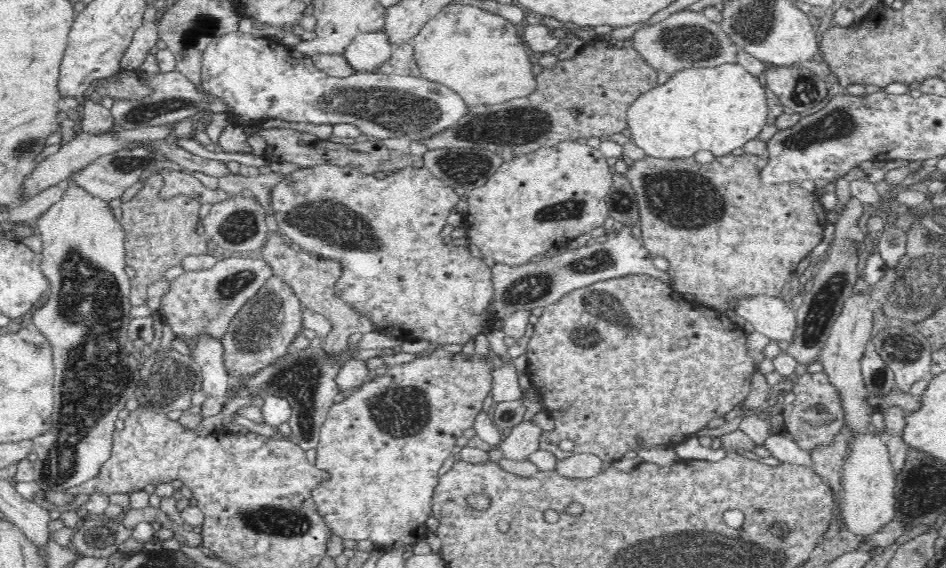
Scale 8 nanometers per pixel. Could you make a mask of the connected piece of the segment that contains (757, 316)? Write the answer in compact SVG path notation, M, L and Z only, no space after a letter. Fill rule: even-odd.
M754 296L740 300L733 310L766 339L780 344L783 350L795 346L795 311L784 296Z

